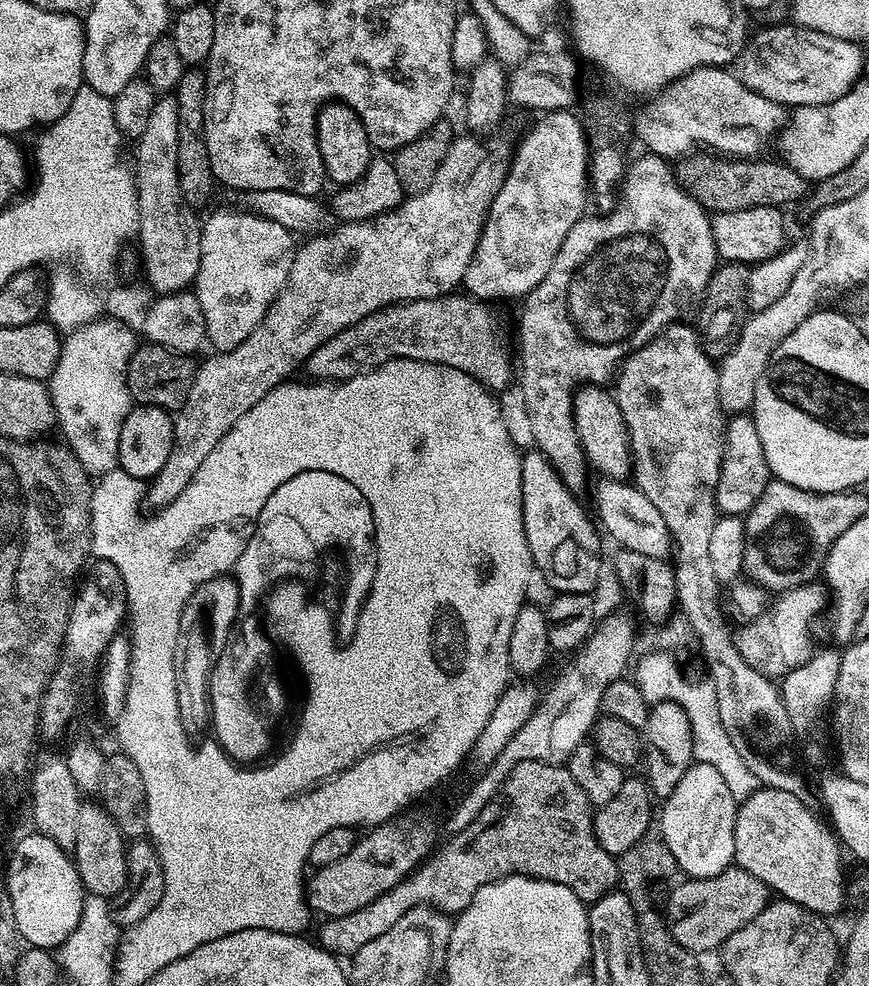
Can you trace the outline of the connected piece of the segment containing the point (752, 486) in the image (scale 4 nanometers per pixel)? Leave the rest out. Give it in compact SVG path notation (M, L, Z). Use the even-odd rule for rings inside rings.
M733 415L724 430L724 462L716 487L716 507L724 516L743 517L762 498L770 473L766 454L762 450L762 438L758 438L758 426L751 415Z

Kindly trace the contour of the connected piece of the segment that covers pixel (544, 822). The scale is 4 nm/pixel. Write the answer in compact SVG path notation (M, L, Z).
M516 764L510 778L506 778L495 798L482 810L482 814L478 814L478 818L474 818L474 822L470 822L466 830L457 832L448 839L450 840L440 853L437 851L398 886L374 898L370 906L362 906L362 910L354 910L354 914L325 919L318 937L320 947L337 958L351 958L358 950L362 950L362 946L366 946L366 942L374 942L374 938L379 938L386 934L386 930L401 923L410 910L427 906L437 908L445 914L459 914L466 906L470 906L474 894L478 894L482 886L507 876L533 876L536 880L549 880L574 890L574 894L578 894L578 898L585 902L600 900L621 883L617 857L611 856L596 837L594 805L586 798L582 786L574 782L567 767L559 764Z

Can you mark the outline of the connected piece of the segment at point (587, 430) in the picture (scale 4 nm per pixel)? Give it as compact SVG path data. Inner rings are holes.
M584 386L575 393L572 412L576 416L576 431L580 433L580 445L591 467L609 480L627 481L632 476L632 443L628 426L622 418L622 410L616 405L611 391L600 386Z

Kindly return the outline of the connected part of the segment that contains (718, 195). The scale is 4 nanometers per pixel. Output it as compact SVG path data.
M694 154L684 158L675 165L674 175L679 180L685 192L690 193L701 206L709 213L737 212L738 210L750 210L751 208L783 208L788 204L796 204L804 195L810 192L810 182L802 178L802 174L790 167L789 164L764 160L765 158L721 158L716 154Z

